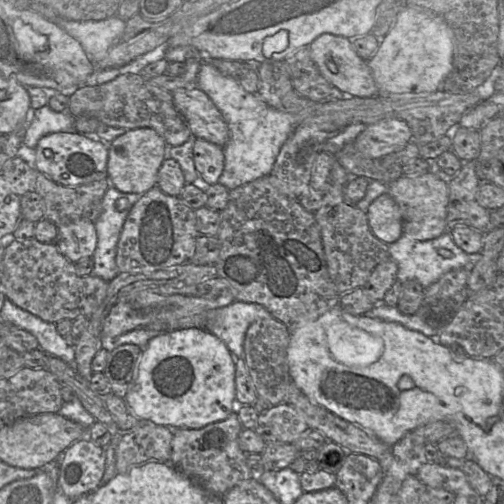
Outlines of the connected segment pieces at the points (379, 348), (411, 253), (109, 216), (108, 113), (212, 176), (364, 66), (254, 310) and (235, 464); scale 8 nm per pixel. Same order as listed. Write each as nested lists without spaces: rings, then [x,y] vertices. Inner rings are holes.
[[[340,303],[324,312],[321,318],[331,311],[337,312],[338,320],[325,331],[330,355],[352,367],[366,367],[376,362],[383,353],[383,340],[347,323],[342,318]]]
[[[450,232],[441,234],[438,238],[428,241],[419,241],[402,234],[400,238],[388,245],[389,257],[397,264],[397,281],[404,284],[408,281],[417,281],[426,289],[446,273],[470,268],[474,258],[459,248],[452,239]]]
[[[110,185],[102,197],[101,213],[95,221],[97,246],[92,259],[93,275],[106,282],[110,282],[119,274],[116,265],[117,243],[129,210],[141,195],[123,193]],[[120,198],[125,199],[126,211],[117,210],[115,204]]]
[[[126,73],[114,80],[96,85],[83,85],[69,96],[69,111],[76,118],[92,116],[108,126],[135,129],[152,128],[168,147],[180,146],[192,135],[174,105],[172,92],[152,85],[141,73]]]
[[[196,138],[193,146],[193,160],[199,178],[208,186],[218,182],[225,164],[222,147]]]
[[[324,33],[318,36],[309,47],[311,58],[322,76],[344,96],[369,98],[380,94],[368,62],[356,54],[352,40]]]
[[[235,301],[225,307],[206,311],[205,329],[224,342],[235,359],[244,358],[244,340],[249,326],[270,312],[257,303]]]
[[[236,412],[200,429],[173,429],[170,464],[202,488],[222,497],[240,482],[254,478],[247,465],[247,454],[240,449],[238,443],[242,429]]]

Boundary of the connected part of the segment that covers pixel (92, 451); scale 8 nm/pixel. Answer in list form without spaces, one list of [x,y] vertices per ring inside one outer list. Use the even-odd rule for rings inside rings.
[[[80,438],[63,453],[59,487],[70,499],[77,499],[100,486],[106,467],[105,448]]]

